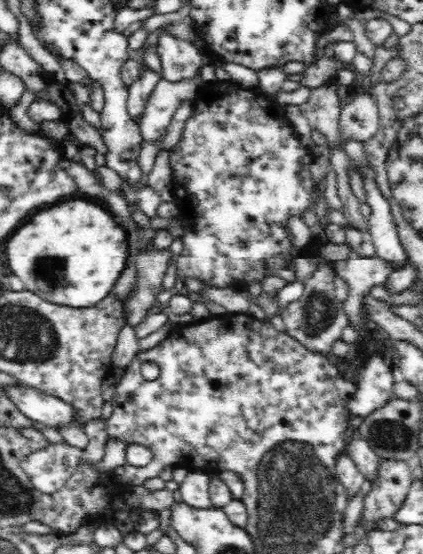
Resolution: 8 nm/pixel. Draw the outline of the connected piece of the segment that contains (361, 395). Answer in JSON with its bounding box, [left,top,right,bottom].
[346,354,393,418]

